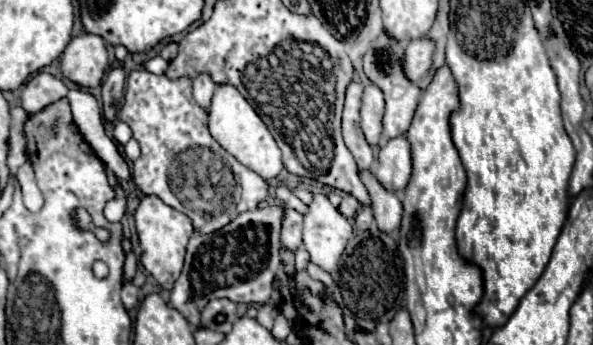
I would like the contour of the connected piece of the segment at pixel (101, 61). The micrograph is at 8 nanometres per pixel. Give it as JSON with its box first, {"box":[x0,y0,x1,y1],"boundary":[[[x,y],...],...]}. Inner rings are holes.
{"box":[62,33,108,87],"boundary":[[[82,33],[74,37],[62,53],[62,73],[80,87],[98,87],[108,67],[108,53],[104,39]]]}

